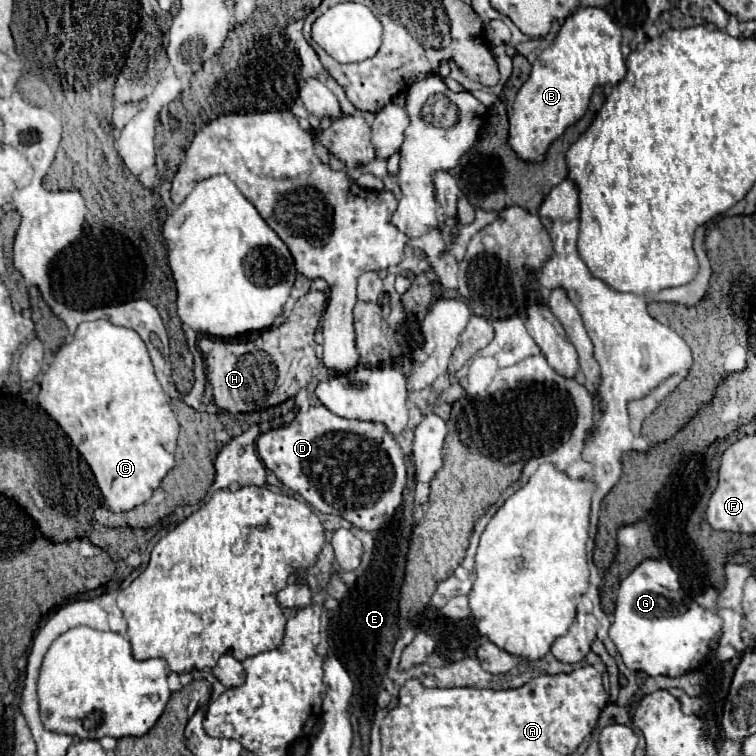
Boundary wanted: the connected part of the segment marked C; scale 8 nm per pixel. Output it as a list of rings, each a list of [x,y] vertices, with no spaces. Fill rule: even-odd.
[[[108,320],[82,322],[72,342],[62,344],[42,376],[38,404],[60,424],[70,436],[72,444],[90,464],[96,482],[102,490],[108,510],[126,512],[144,504],[152,492],[160,486],[168,470],[176,465],[176,438],[180,432],[180,420],[172,412],[170,403],[177,398],[166,394],[160,380],[156,380],[144,340],[132,328],[114,326]]]

